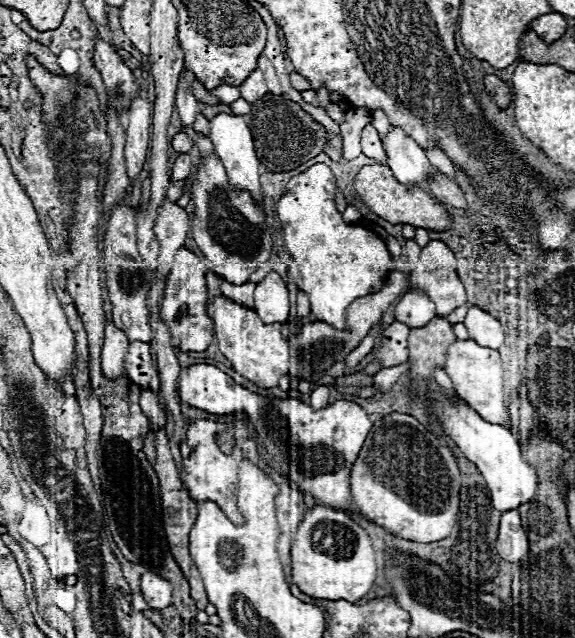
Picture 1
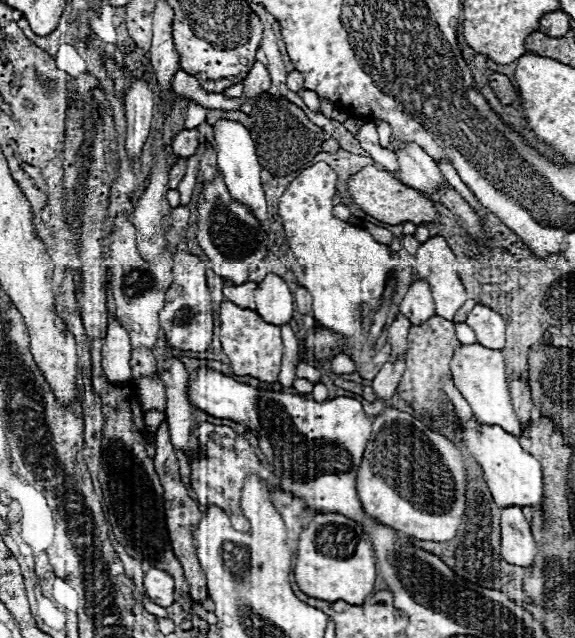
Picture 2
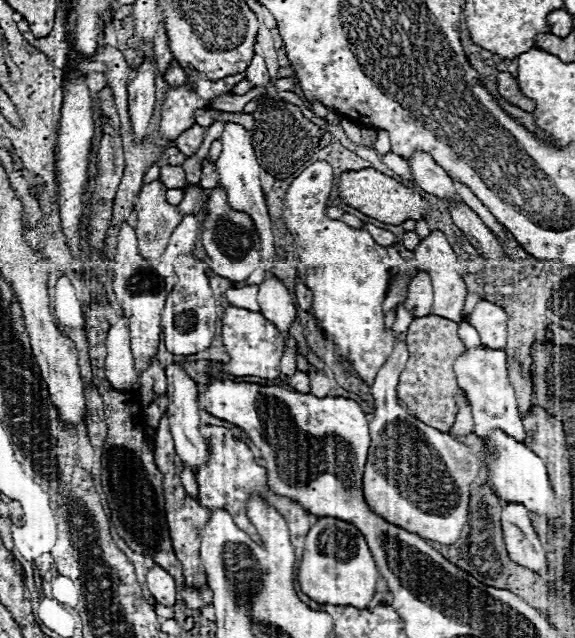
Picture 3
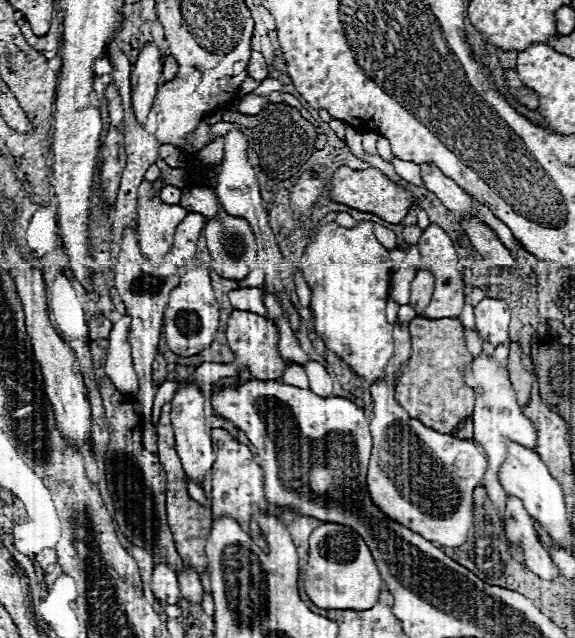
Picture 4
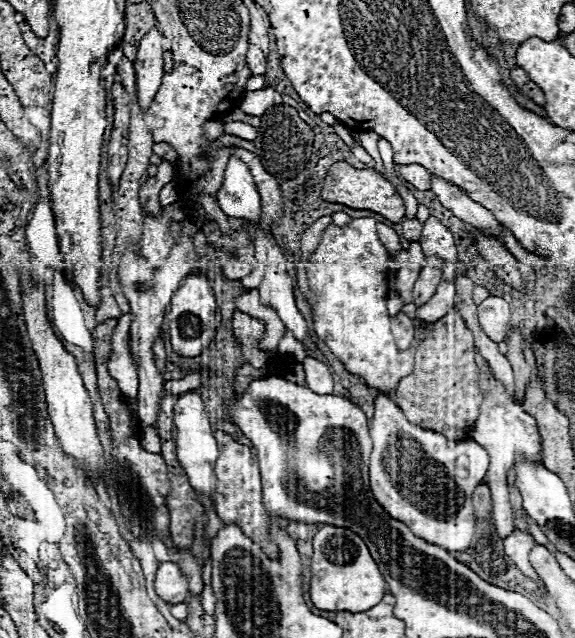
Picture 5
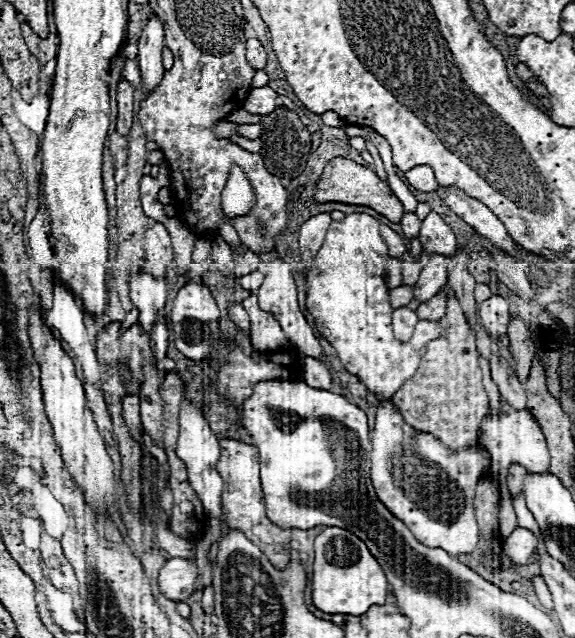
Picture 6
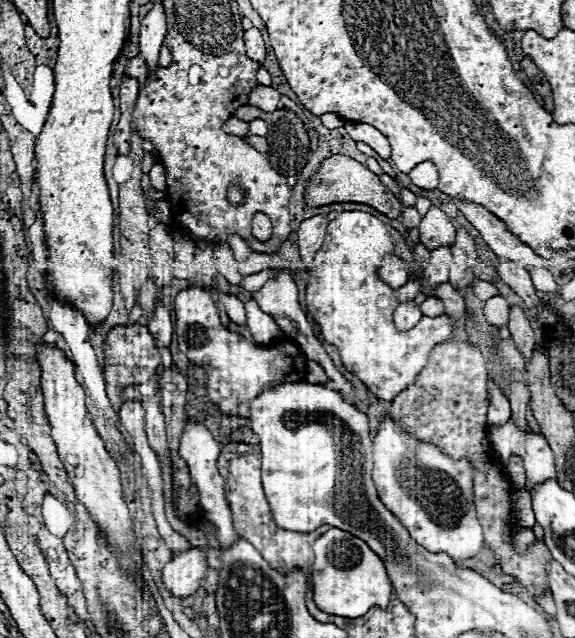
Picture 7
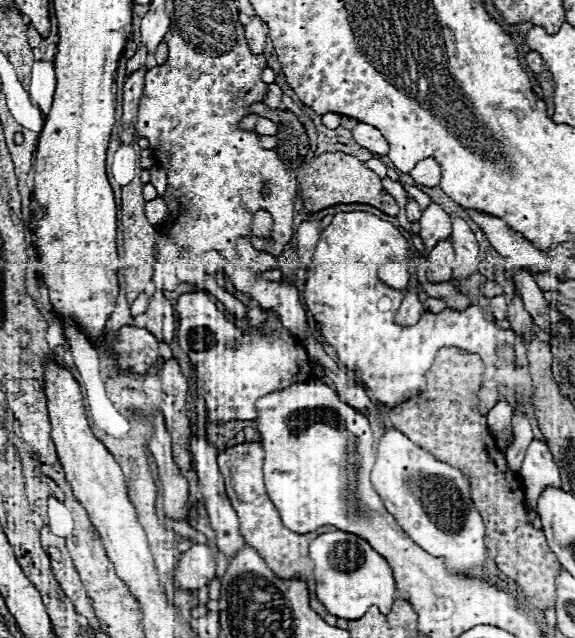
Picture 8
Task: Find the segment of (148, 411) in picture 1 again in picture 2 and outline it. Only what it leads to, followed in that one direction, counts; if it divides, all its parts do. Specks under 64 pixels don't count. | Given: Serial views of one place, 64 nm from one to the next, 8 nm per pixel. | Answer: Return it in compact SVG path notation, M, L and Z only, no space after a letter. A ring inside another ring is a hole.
M156 372L154 376L142 376L136 380L138 388L138 398L142 404L142 410L164 410L166 400L164 400L164 382L160 380L160 374Z

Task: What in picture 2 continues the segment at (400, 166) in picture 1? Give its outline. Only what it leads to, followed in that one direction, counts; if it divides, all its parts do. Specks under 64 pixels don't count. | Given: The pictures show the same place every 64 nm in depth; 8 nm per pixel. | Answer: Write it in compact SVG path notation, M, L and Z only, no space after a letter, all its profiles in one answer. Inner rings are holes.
M418 144L402 146L396 156L400 162L400 170L396 176L402 184L428 194L436 192L440 184L448 184L436 162Z

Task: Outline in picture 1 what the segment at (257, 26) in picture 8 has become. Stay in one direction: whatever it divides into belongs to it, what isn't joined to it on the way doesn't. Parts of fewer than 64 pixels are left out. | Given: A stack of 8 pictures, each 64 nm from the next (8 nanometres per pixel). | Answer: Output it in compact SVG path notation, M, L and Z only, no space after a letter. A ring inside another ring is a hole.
M256 68L252 72L252 76L248 76L248 80L244 80L244 84L240 84L240 92L242 92L242 98L250 104L260 100L260 96L268 94L268 86L264 82L264 74L260 68Z

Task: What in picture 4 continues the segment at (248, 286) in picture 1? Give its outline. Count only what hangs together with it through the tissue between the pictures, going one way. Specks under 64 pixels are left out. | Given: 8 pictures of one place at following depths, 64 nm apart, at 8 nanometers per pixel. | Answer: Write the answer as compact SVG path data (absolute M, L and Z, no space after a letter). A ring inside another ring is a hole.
M240 288L240 290L230 292L228 298L236 310L244 310L244 312L252 312L252 314L268 318L268 310L262 302L262 290L260 288Z

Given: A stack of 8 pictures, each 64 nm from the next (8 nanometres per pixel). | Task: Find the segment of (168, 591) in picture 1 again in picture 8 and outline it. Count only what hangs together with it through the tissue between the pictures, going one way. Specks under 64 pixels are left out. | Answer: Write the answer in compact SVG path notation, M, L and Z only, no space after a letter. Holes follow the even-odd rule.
M194 544L186 550L174 572L178 588L198 590L216 578L216 556L210 546Z

